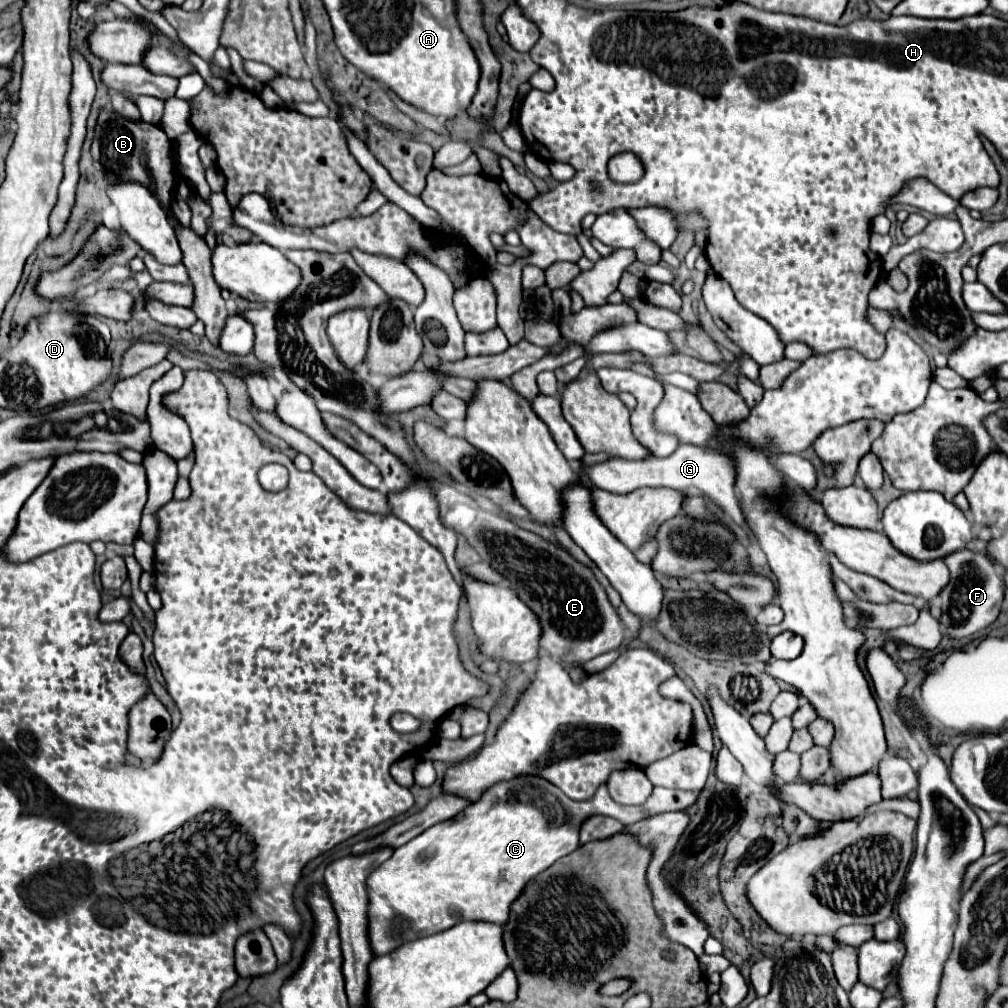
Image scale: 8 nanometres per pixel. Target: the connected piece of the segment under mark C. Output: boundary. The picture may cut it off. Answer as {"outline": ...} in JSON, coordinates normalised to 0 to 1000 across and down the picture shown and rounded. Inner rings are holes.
{"outline":[[[513,770],[509,774],[491,778],[489,782],[485,782],[485,786],[481,786],[481,790],[463,800],[451,812],[424,821],[420,827],[412,829],[410,833],[394,841],[386,853],[382,853],[376,861],[372,861],[364,869],[364,889],[366,889],[364,925],[370,946],[372,948],[386,946],[392,940],[400,938],[400,935],[439,925],[455,915],[475,913],[501,917],[505,897],[517,887],[519,879],[535,865],[543,863],[551,853],[566,847],[574,839],[574,819],[582,810],[588,808],[610,810],[614,813],[622,813],[622,817],[636,812],[644,812],[638,800],[626,802],[610,798],[606,790],[602,790],[602,778],[596,778],[588,794],[578,796],[564,794],[551,778],[545,778],[545,774],[537,774],[537,770]]]}

